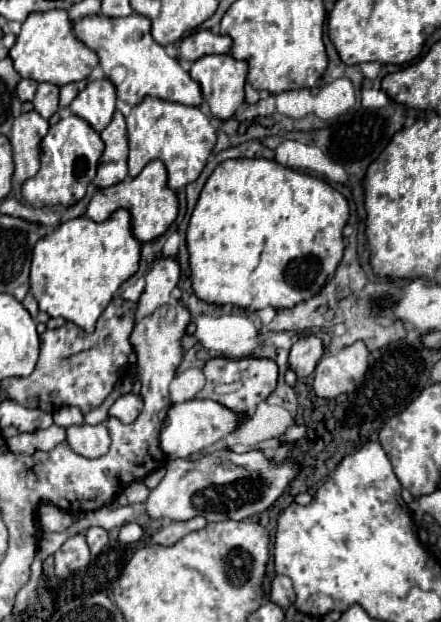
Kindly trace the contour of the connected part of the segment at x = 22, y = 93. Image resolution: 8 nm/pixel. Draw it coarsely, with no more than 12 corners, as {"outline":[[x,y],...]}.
{"outline":[[23,79],[17,85],[17,97],[31,101],[37,91],[37,81]]}

